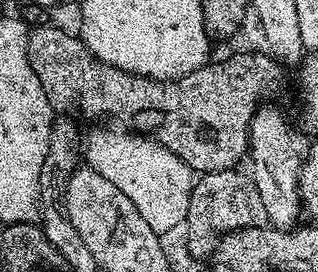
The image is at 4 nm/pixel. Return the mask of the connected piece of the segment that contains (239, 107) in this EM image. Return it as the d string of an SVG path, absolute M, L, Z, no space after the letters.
M35 25L27 32L27 52L29 53L29 65L33 65L33 73L37 73L37 81L41 81L41 89L45 89L45 97L49 101L52 112L55 113L75 113L71 111L80 111L87 119L112 119L112 124L122 125L124 128L130 129L136 135L146 135L155 139L162 147L169 149L169 153L173 153L177 157L181 157L181 161L185 161L185 165L190 167L192 172L206 173L211 171L229 170L238 168L239 162L245 159L251 145L251 118L255 115L255 110L264 102L263 94L274 85L279 79L280 64L272 59L266 53L254 55L253 52L247 51L244 55L231 55L227 59L227 63L219 63L216 67L212 65L204 65L201 69L197 69L193 73L189 73L180 79L146 79L143 75L134 75L128 71L122 71L116 67L109 67L101 60L95 58L91 51L83 43L78 34L70 35L67 31L62 31L59 27L51 27L52 25Z

